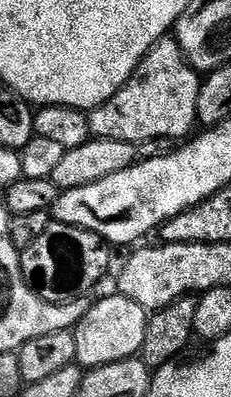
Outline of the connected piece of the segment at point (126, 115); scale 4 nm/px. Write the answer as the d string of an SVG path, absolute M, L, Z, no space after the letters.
M167 34L158 39L115 96L89 113L90 135L100 140L138 144L162 136L187 135L186 120L198 119L200 74L186 61L177 39Z

